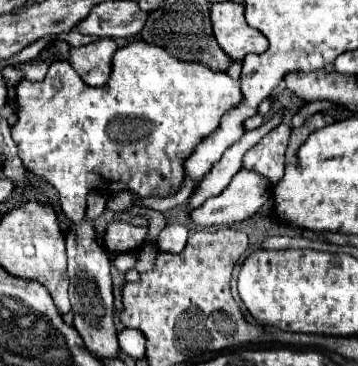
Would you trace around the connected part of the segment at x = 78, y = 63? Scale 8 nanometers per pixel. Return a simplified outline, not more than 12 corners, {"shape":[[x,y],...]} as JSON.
{"shape":[[98,39],[72,47],[68,63],[90,87],[112,73],[118,45]]}

